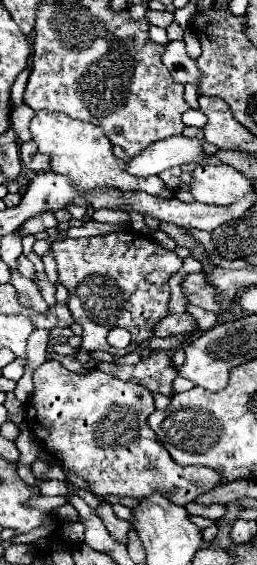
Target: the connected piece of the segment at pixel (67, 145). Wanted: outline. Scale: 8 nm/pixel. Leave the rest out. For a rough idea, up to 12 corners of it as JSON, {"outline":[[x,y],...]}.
{"outline":[[37,111],[33,141],[81,193],[145,191],[157,175],[129,175],[103,129]]}

